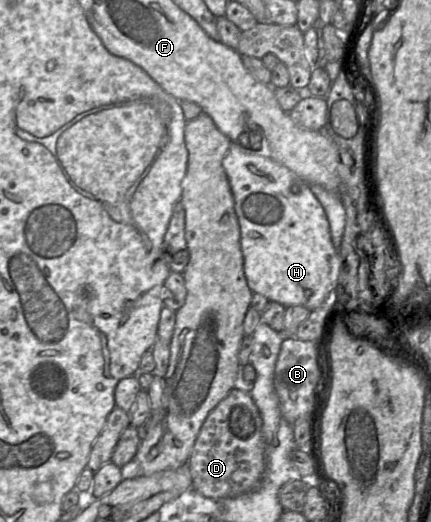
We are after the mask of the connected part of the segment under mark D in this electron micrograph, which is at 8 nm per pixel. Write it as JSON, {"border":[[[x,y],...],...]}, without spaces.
{"border":[[[232,389],[207,416],[188,460],[192,489],[221,501],[255,491],[264,476],[265,438],[259,409],[249,392]]]}

